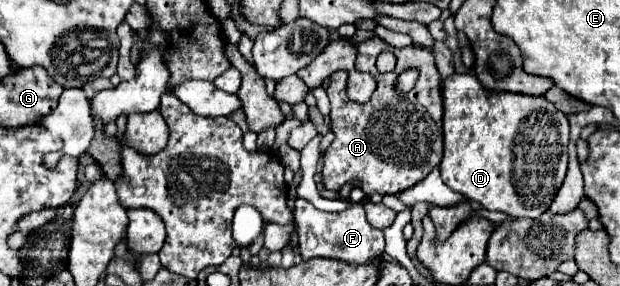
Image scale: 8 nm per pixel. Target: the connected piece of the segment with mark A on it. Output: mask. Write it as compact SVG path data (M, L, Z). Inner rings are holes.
M378 37L366 39L358 45L356 71L372 73L378 87L368 103L356 103L356 101L348 99L348 95L346 95L348 73L336 71L334 75L330 75L328 99L330 99L330 107L332 107L330 115L334 121L332 133L336 135L336 139L332 141L332 145L328 147L328 151L324 155L324 167L322 167L324 185L326 185L326 189L338 191L344 183L356 179L362 183L362 189L368 195L372 195L372 193L380 193L380 195L392 193L394 195L394 193L422 181L432 171L432 167L438 165L442 159L442 95L440 95L442 77L436 69L432 51L428 51L424 47L416 47L416 45L396 49ZM382 51L390 51L398 57L396 69L392 73L378 73L378 69L376 69L376 57ZM410 67L416 67L420 71L418 83L414 85L410 95L406 95L404 99L396 97L396 93L394 93L396 77ZM400 103L410 103L410 109L404 113L406 119L394 121L392 115L394 113L398 115L396 105L400 105ZM382 117L386 119L384 123L378 121Z

